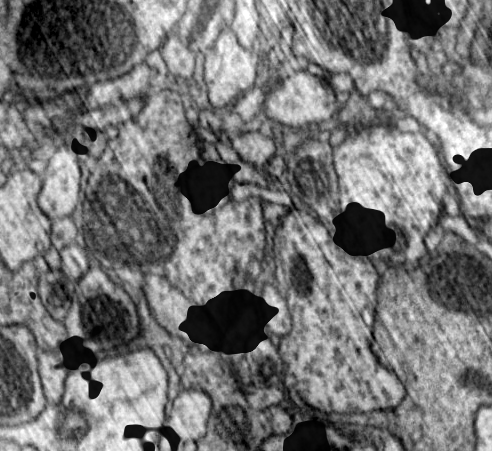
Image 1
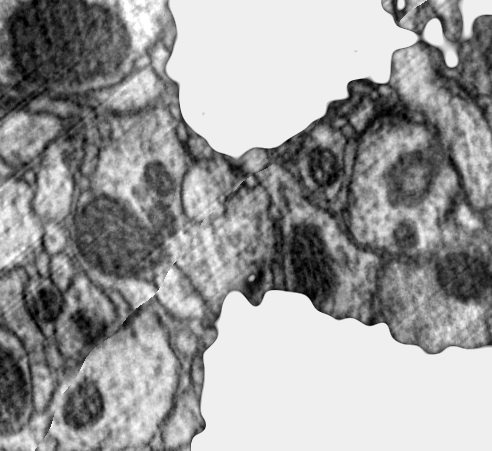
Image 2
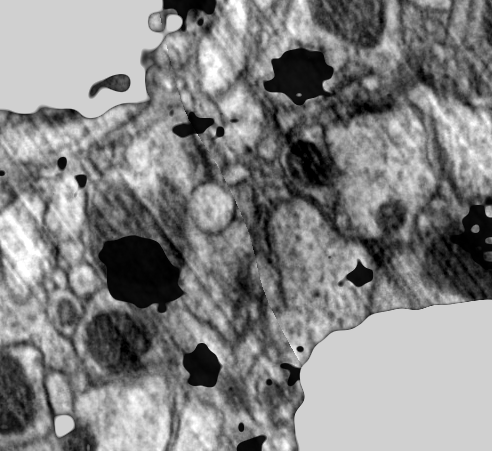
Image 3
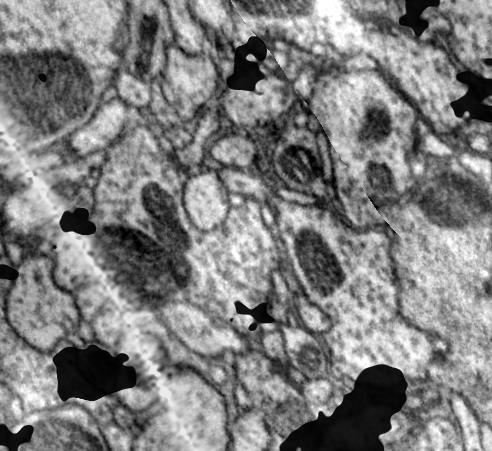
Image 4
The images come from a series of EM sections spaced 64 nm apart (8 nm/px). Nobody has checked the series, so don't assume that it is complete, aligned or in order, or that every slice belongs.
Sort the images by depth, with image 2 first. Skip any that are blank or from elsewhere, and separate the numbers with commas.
2, 4, 1, 3

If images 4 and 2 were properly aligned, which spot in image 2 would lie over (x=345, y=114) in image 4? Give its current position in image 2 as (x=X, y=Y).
(x=390, y=159)

